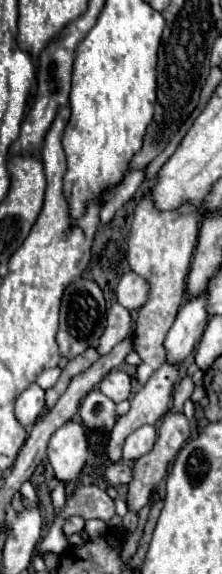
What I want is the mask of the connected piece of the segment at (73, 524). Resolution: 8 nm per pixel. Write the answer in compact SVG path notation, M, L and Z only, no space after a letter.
M68 517L64 523L64 533L66 535L80 533L84 529L84 523L86 523L86 519L82 519L82 517Z

